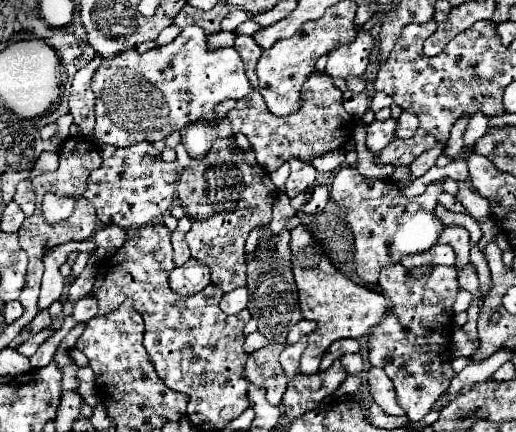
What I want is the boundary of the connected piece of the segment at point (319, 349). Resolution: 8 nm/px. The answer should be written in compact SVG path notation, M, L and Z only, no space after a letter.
M299 225L291 231L289 245L291 245L291 269L299 291L301 315L303 319L315 321L319 325L317 331L309 335L307 349L301 357L301 371L305 375L311 375L319 371L321 357L333 341L347 337L359 339L367 335L371 327L375 327L381 321L381 317L387 313L387 299L381 293L361 287L351 279L347 279L343 273L339 273L305 225Z

